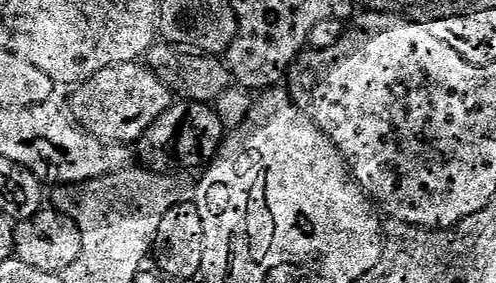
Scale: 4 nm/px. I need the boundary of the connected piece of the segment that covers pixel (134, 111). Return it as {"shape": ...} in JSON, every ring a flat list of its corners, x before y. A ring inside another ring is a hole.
{"shape":[[138,61,106,67,75,86,72,93,90,101,78,113,83,129,111,144,135,144,157,117,176,101,175,94,166,90,165,83]]}

